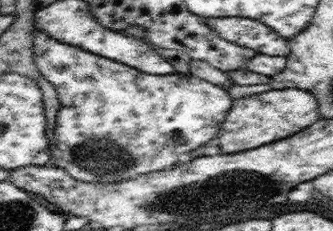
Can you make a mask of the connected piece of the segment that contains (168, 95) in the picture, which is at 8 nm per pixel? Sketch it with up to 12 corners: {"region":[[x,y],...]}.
{"region":[[32,29],[60,99],[50,163],[82,182],[174,167],[234,103]]}

